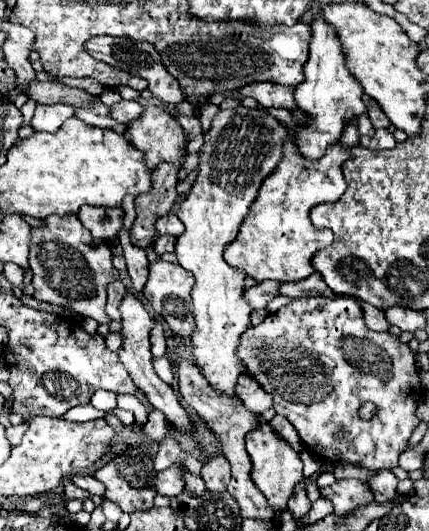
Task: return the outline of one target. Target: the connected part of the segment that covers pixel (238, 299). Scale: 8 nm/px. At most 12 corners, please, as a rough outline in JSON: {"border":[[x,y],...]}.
{"border":[[259,109],[219,111],[197,181],[177,209],[193,357],[235,397],[253,307],[223,259],[285,127]]}

